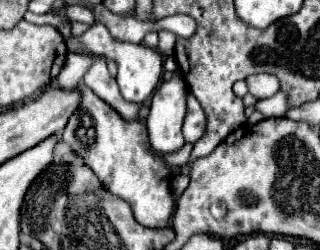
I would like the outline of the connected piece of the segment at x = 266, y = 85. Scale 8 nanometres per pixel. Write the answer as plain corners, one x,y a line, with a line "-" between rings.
254,74
254,76
248,76
246,82
248,82
250,94
256,100
270,98
270,96
274,96
280,90
280,84
278,84
276,76
272,76
272,74

